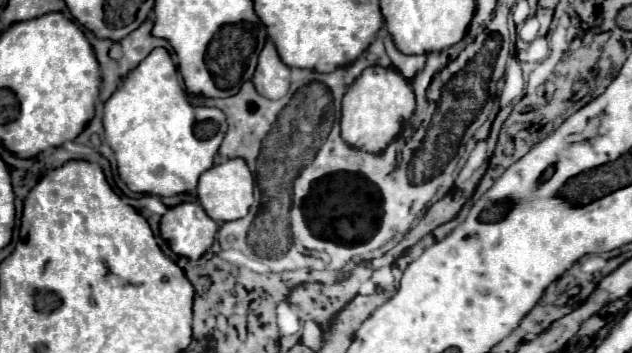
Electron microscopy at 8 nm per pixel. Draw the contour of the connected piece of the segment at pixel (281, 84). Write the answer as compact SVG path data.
M268 40L258 58L258 68L252 78L258 94L270 100L282 98L290 88L290 68L280 60L276 46Z

